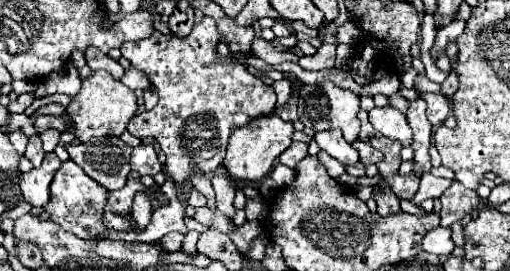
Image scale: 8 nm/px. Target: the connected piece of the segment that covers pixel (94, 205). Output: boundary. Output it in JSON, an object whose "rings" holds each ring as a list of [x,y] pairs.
{"rings":[[[67,160],[61,168],[53,174],[51,182],[51,200],[45,204],[45,212],[51,214],[51,220],[59,224],[63,230],[73,234],[99,234],[107,230],[103,224],[103,206],[107,202],[107,190],[91,180],[75,162]]]}

